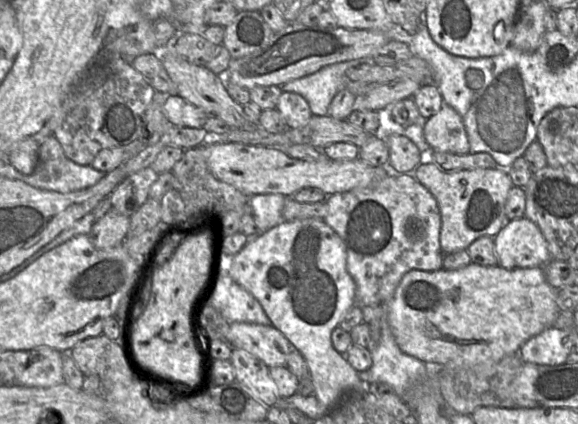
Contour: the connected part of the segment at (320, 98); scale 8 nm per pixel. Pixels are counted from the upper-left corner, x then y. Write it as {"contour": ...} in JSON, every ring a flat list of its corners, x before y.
{"contour":[[350,60,323,67,309,76,290,81,281,86,283,92,298,93,303,96,312,115,326,116,330,103,337,92,345,87,346,71,368,60]]}

